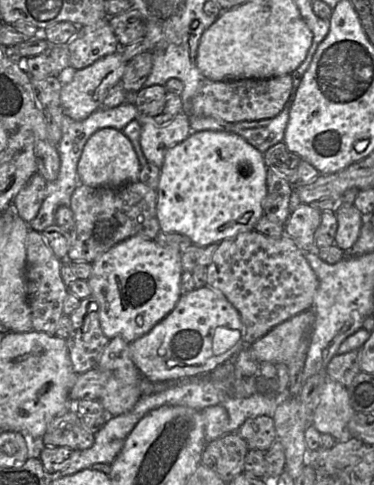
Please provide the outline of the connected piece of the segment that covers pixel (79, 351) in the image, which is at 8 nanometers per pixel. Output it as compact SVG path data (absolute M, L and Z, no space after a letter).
M89 296L82 299L79 307L69 316L72 330L66 342L73 370L77 374L96 367L110 341L101 329L99 311L98 300Z

